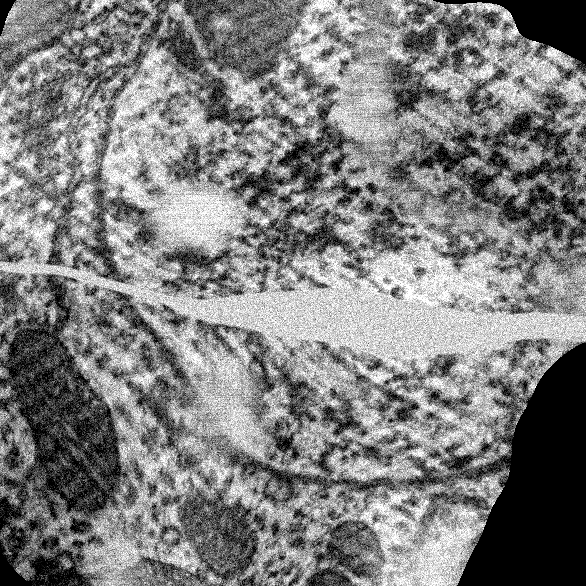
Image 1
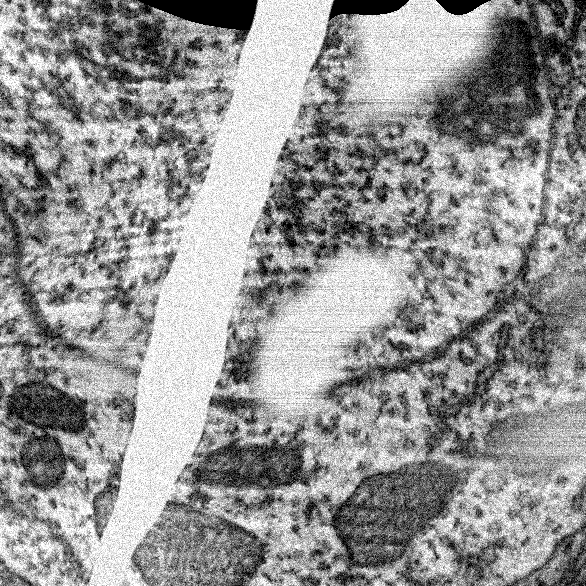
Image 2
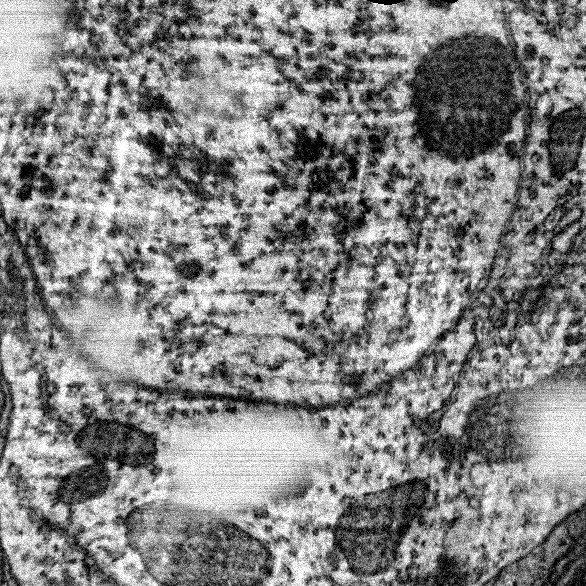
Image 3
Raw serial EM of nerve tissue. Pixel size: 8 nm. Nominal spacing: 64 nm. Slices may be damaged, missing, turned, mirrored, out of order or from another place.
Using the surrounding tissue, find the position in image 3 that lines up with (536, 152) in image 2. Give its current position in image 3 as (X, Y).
(514, 158)

